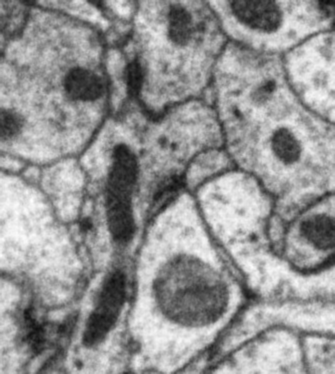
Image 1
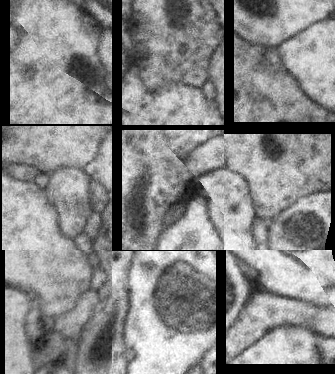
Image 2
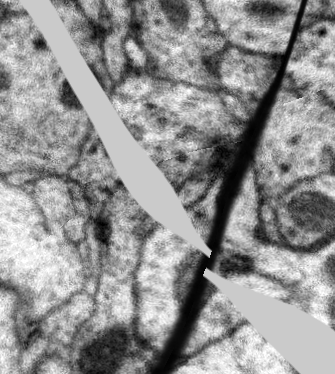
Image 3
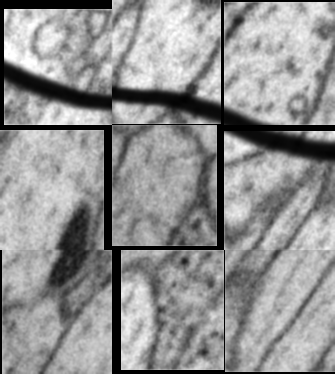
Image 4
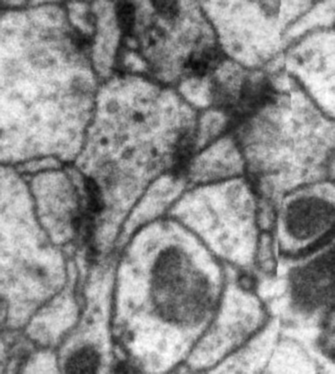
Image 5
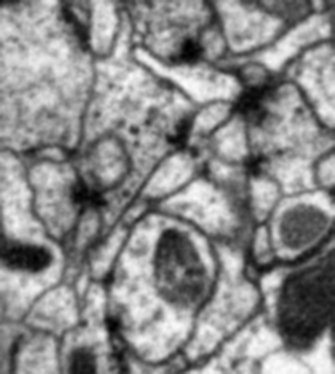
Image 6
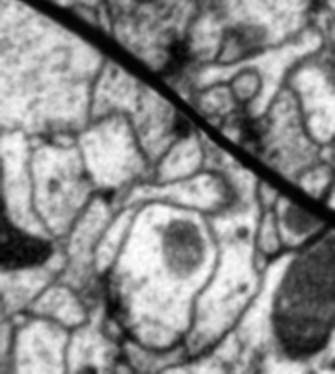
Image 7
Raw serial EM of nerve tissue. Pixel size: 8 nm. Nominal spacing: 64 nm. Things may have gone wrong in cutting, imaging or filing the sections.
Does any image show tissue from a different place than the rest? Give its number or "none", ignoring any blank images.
4

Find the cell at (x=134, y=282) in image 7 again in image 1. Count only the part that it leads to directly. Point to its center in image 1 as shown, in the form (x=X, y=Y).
(x=184, y=298)

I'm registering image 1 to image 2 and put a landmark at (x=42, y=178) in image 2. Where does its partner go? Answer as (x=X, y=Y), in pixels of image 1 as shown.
(x=32, y=169)

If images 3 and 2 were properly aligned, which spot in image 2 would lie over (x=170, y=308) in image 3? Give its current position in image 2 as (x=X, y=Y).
(x=146, y=309)

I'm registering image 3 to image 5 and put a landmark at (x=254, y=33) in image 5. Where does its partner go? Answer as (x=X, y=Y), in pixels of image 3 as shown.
(x=267, y=20)

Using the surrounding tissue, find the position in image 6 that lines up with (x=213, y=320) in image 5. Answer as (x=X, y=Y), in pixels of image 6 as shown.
(x=214, y=311)

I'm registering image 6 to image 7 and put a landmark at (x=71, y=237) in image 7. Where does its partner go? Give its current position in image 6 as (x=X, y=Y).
(x=67, y=242)

